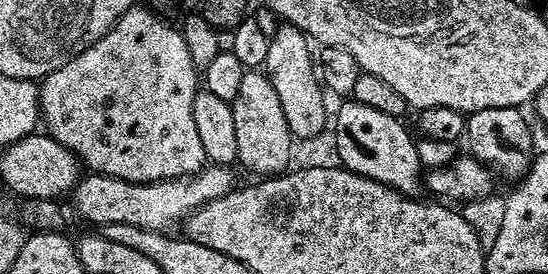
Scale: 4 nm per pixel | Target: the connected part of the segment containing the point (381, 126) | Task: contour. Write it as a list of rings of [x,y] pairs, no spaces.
[[[353,101],[343,103],[346,104],[332,115],[334,147],[338,150],[337,162],[347,171],[386,183],[401,195],[417,196],[424,187],[424,168],[418,156],[415,136],[410,136],[405,122],[388,117],[388,113],[379,113],[368,105]]]

